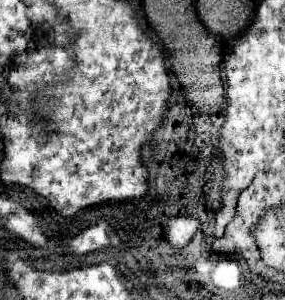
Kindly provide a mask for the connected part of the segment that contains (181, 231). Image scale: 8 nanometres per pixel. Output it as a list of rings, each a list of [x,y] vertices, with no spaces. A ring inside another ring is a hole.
[[[175,216],[175,218],[169,218],[169,232],[167,232],[167,238],[169,238],[169,244],[173,248],[183,248],[191,242],[193,234],[199,230],[201,226],[201,220],[199,218],[189,218],[189,216]]]

